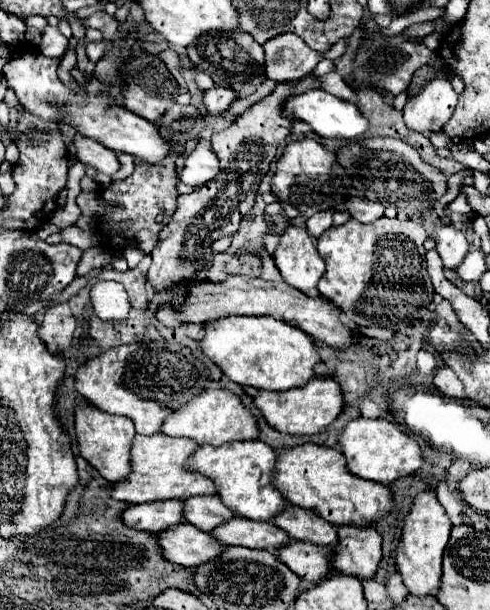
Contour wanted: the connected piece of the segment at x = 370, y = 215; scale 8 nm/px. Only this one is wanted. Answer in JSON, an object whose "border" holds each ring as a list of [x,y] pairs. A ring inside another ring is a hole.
{"border":[[[351,198],[347,202],[347,210],[349,214],[355,218],[355,220],[361,220],[363,224],[371,224],[379,218],[383,218],[385,214],[385,206],[379,204],[379,202],[371,202],[371,200],[365,200],[365,198]]]}

